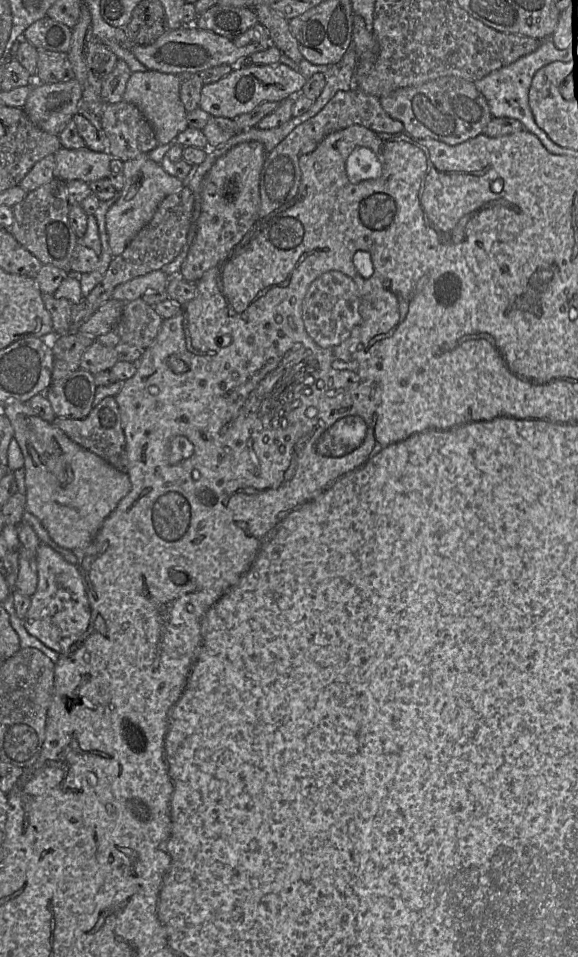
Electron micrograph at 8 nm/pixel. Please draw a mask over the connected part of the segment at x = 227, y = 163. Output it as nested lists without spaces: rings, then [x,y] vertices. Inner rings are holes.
[[[249,141],[236,145],[216,160],[201,184],[201,213],[193,243],[181,265],[179,276],[189,282],[197,282],[205,272],[222,261],[237,245],[258,219],[260,208],[259,180],[267,153],[264,145]]]

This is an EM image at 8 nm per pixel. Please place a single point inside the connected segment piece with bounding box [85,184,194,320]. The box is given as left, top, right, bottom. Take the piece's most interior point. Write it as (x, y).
(162, 239)

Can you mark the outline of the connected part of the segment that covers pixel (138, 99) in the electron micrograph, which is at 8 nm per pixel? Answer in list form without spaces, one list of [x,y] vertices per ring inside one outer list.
[[[154,70],[132,72],[127,82],[123,101],[134,104],[150,123],[158,144],[174,143],[187,127],[187,112],[180,99],[178,76]]]

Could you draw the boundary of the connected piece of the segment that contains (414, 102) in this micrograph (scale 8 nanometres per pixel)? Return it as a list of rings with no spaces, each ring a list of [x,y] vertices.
[[[443,76],[418,86],[398,89],[380,98],[380,102],[391,118],[403,124],[403,132],[449,145],[457,145],[482,134],[493,118],[486,99],[474,83],[454,76]]]

